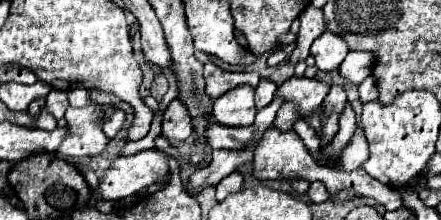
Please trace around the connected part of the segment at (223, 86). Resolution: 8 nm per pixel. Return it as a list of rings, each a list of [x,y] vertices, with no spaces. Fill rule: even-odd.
[[[206,62],[204,64],[204,80],[206,80],[206,94],[212,100],[216,100],[218,96],[232,90],[234,86],[240,86],[240,84],[258,86],[260,76],[254,72],[226,72],[226,70],[218,68],[214,62]]]

